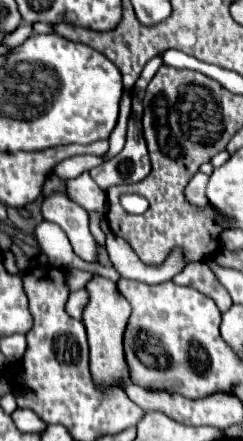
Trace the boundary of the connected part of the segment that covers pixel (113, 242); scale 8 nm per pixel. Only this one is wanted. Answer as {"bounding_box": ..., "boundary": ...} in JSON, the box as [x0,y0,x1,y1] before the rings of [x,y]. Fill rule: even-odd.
{"bounding_box":[106,234,184,284],"boundary":[[[108,234],[106,236],[106,252],[110,256],[110,262],[114,266],[114,270],[124,276],[124,278],[132,278],[144,284],[160,284],[165,281],[172,280],[176,276],[176,272],[180,272],[184,268],[184,260],[182,260],[182,250],[172,252],[160,266],[146,266],[130,248],[128,242],[124,242],[122,238]]]}

